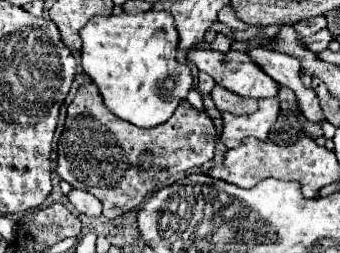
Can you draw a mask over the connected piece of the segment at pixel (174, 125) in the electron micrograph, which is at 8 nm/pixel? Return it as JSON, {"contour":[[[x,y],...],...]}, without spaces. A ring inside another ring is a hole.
{"contour":[[[88,82],[86,86],[82,86],[78,90],[78,98],[68,106],[66,126],[58,140],[58,164],[56,164],[58,176],[62,180],[66,180],[70,186],[96,196],[102,202],[102,214],[106,218],[116,218],[124,212],[134,210],[146,198],[146,194],[152,192],[160,182],[164,182],[172,174],[200,168],[202,164],[210,162],[214,156],[216,128],[214,128],[212,120],[206,116],[206,112],[196,112],[186,100],[180,104],[182,106],[176,108],[174,116],[166,124],[146,130],[146,128],[132,126],[130,122],[124,122],[118,116],[114,116],[102,104],[102,98],[100,98],[96,86],[92,82]]]}

